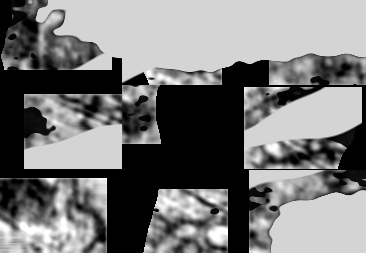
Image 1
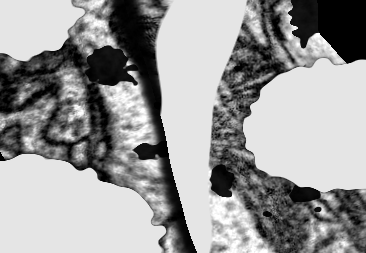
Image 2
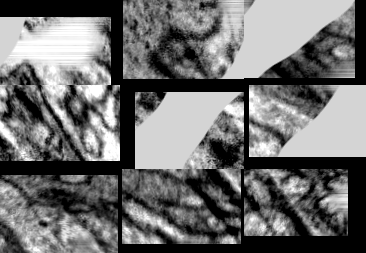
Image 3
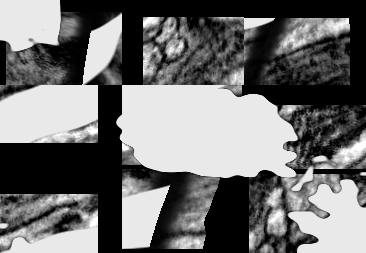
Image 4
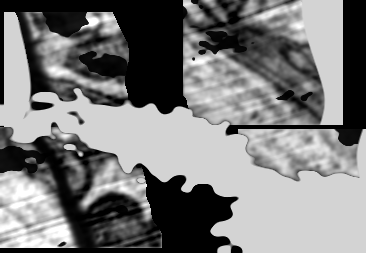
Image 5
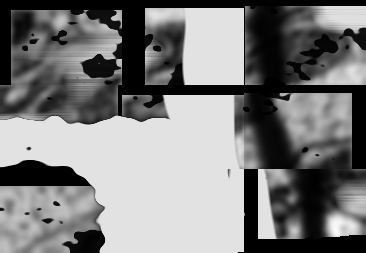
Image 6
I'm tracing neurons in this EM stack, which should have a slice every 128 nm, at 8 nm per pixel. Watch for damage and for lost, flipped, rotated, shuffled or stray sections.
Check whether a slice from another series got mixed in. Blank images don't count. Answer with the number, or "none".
1

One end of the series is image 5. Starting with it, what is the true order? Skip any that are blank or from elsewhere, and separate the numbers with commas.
5, 4, 3, 2, 6

